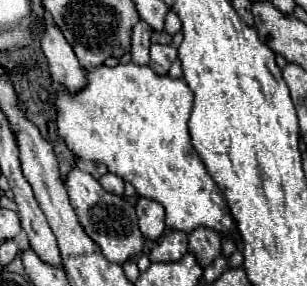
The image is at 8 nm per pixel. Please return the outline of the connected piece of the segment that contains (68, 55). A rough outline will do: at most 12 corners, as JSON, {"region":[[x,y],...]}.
{"region":[[45,25],[41,47],[53,83],[71,95],[87,85],[71,45]]}

